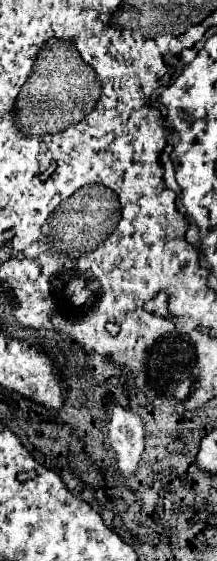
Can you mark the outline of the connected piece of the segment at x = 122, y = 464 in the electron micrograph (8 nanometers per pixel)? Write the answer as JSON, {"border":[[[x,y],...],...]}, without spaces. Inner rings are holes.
{"border":[[[115,408],[109,422],[109,442],[115,452],[119,472],[129,478],[137,472],[143,454],[143,422],[141,418],[125,408]]]}

